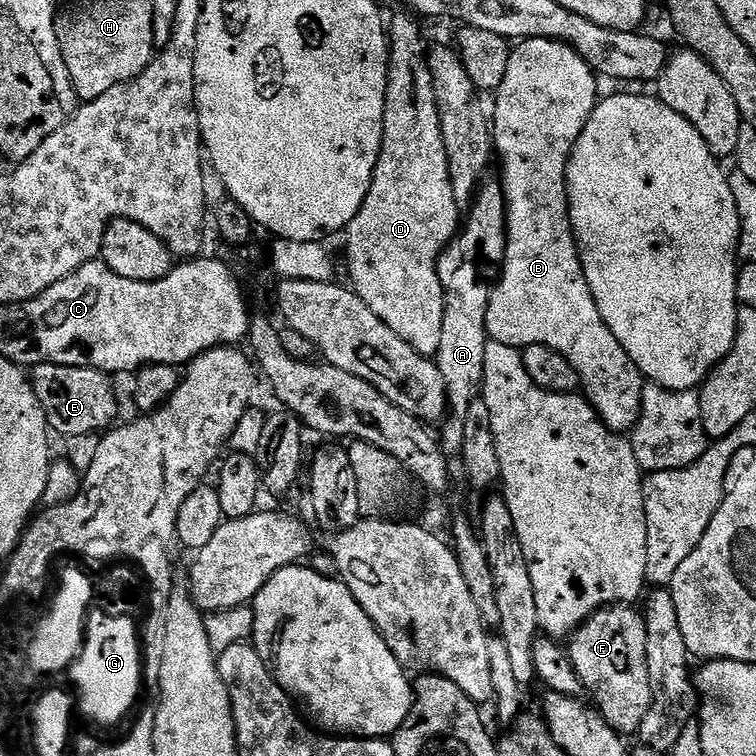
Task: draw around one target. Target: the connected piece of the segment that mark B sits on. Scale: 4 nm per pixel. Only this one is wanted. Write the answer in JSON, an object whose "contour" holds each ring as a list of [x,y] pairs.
{"contour":[[[522,40],[512,48],[506,78],[502,78],[502,86],[494,93],[496,116],[494,112],[490,120],[498,164],[500,160],[504,167],[502,187],[504,203],[508,205],[508,245],[500,280],[492,290],[486,326],[491,339],[511,348],[523,350],[537,344],[558,350],[558,354],[578,370],[583,395],[599,414],[600,421],[612,432],[628,434],[640,420],[646,381],[626,354],[622,342],[618,342],[610,326],[602,322],[602,314],[598,314],[576,249],[572,220],[568,216],[568,159],[572,157],[572,148],[584,123],[598,103],[596,80],[598,76],[594,69],[570,45],[560,40]]]}

